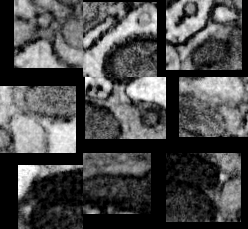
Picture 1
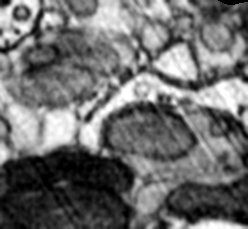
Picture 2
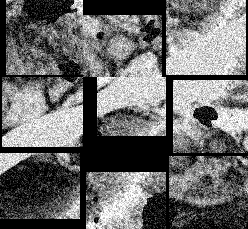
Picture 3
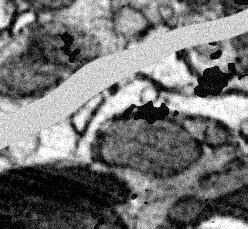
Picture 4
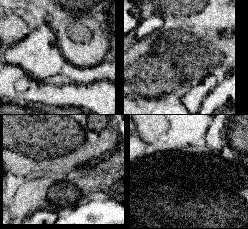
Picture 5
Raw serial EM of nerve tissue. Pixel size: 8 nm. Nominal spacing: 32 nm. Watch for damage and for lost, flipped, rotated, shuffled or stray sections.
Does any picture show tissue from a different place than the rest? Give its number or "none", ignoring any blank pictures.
none

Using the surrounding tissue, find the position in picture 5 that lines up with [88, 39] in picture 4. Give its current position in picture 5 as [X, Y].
[216, 49]

